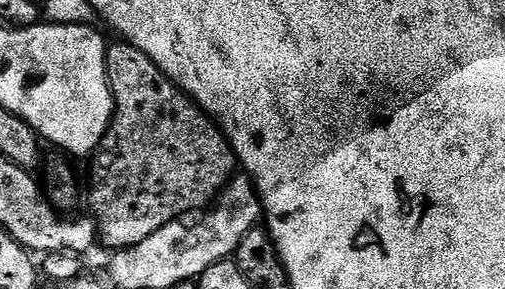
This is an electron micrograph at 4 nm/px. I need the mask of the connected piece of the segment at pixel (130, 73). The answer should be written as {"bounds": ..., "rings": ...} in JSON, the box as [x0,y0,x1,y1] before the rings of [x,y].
{"bounds":[89,43,235,250],"rings":[[[110,43],[105,53],[105,69],[109,79],[109,89],[113,95],[113,117],[109,123],[109,129],[103,134],[101,144],[98,145],[97,151],[91,157],[91,163],[93,163],[93,185],[89,188],[89,204],[93,207],[91,216],[97,226],[97,235],[100,243],[102,245],[105,243],[109,250],[120,250],[135,246],[139,242],[143,242],[143,238],[151,238],[151,234],[155,234],[155,230],[167,226],[167,222],[178,220],[181,216],[190,212],[212,205],[217,197],[221,195],[221,189],[235,175],[233,147],[226,140],[225,135],[221,133],[221,129],[176,84],[171,83],[165,77],[163,70],[159,70],[159,66],[155,66],[155,62],[151,62],[151,58],[147,54],[143,54],[143,50],[139,50],[134,44],[116,43]]]}

